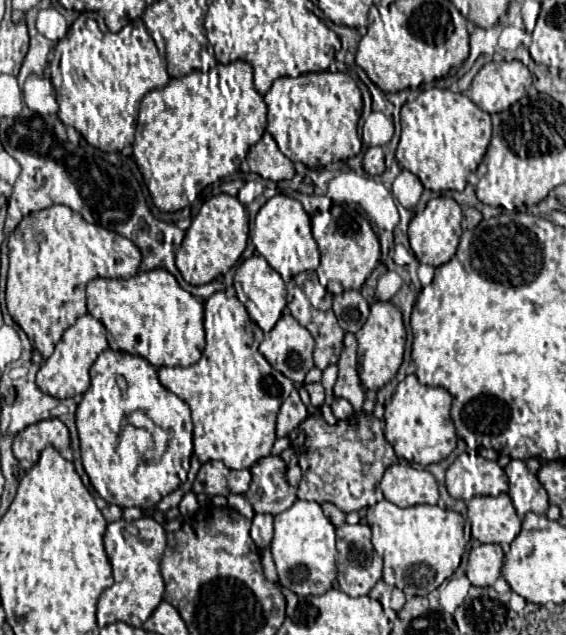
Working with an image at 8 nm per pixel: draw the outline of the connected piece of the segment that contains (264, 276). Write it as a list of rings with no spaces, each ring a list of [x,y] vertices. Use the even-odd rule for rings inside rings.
[[[253,254],[251,258],[247,258],[235,272],[235,290],[237,290],[237,298],[245,304],[251,320],[263,330],[269,332],[275,322],[281,318],[283,308],[285,308],[285,284],[283,278],[279,276],[279,272],[275,272],[267,260],[259,254]]]

